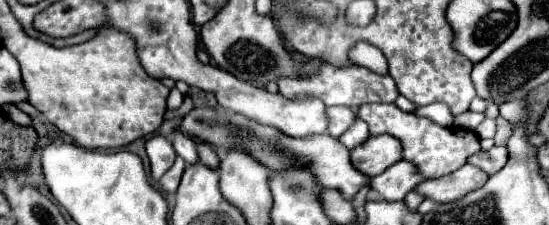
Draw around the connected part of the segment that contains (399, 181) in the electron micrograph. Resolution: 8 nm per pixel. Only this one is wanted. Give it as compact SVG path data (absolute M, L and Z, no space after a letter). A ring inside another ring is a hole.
M400 161L390 165L384 173L370 179L370 189L374 189L386 201L402 201L406 193L410 193L416 183L424 181L416 167L408 161Z

